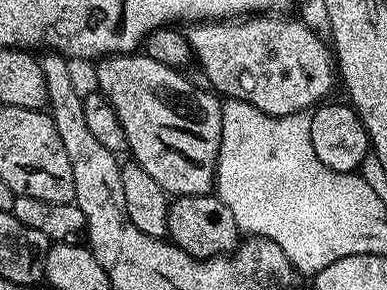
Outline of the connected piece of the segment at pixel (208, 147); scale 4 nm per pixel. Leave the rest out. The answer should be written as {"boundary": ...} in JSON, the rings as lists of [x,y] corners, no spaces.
{"boundary":[[[125,54],[122,56],[110,56],[101,59],[95,65],[96,68],[96,84],[100,95],[104,96],[110,102],[110,106],[114,106],[114,112],[118,114],[118,120],[122,122],[122,128],[126,134],[128,142],[127,151],[132,152],[131,159],[135,163],[142,166],[142,170],[146,170],[146,174],[150,174],[150,178],[154,178],[154,182],[158,182],[158,186],[162,186],[164,191],[177,196],[206,196],[213,191],[216,183],[216,163],[218,162],[218,154],[220,153],[220,139],[222,138],[222,110],[220,109],[221,101],[207,87],[195,88],[190,81],[184,77],[183,71],[166,66],[162,62],[154,62],[154,58],[143,54]]]}

